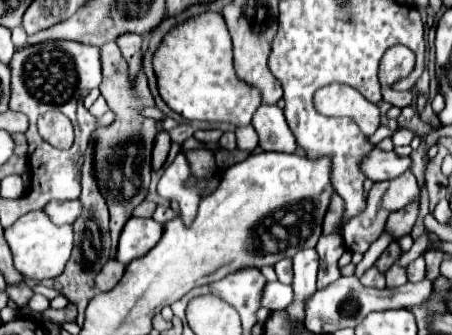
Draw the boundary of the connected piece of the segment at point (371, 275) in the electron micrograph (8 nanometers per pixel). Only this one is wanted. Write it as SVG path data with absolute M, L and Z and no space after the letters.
M371 267L371 269L367 269L367 271L363 273L361 283L363 283L365 287L377 287L377 289L383 289L383 287L385 287L385 275L383 275L379 269Z

